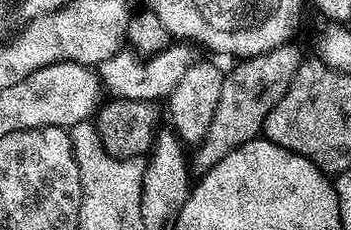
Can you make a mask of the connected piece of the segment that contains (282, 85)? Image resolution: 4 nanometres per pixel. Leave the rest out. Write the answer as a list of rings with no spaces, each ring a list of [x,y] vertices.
[[[290,42],[277,49],[272,55],[251,56],[240,61],[238,68],[225,72],[223,91],[219,93],[219,106],[215,110],[215,118],[211,120],[209,132],[201,142],[199,151],[191,158],[194,173],[204,174],[219,163],[234,148],[258,139],[262,135],[267,114],[275,110],[279,98],[287,94],[290,78],[297,73],[301,65],[303,53]]]

